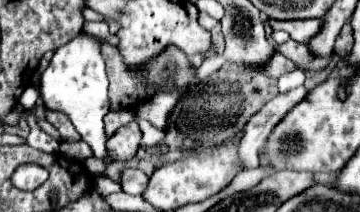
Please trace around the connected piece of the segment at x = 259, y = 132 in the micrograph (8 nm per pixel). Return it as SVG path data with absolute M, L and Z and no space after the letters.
M298 86L286 94L278 94L248 120L248 124L244 126L244 138L238 146L238 158L246 170L258 166L258 150L264 146L266 136L282 120L282 114L286 114L288 108L292 108L304 96L306 96L304 86Z

